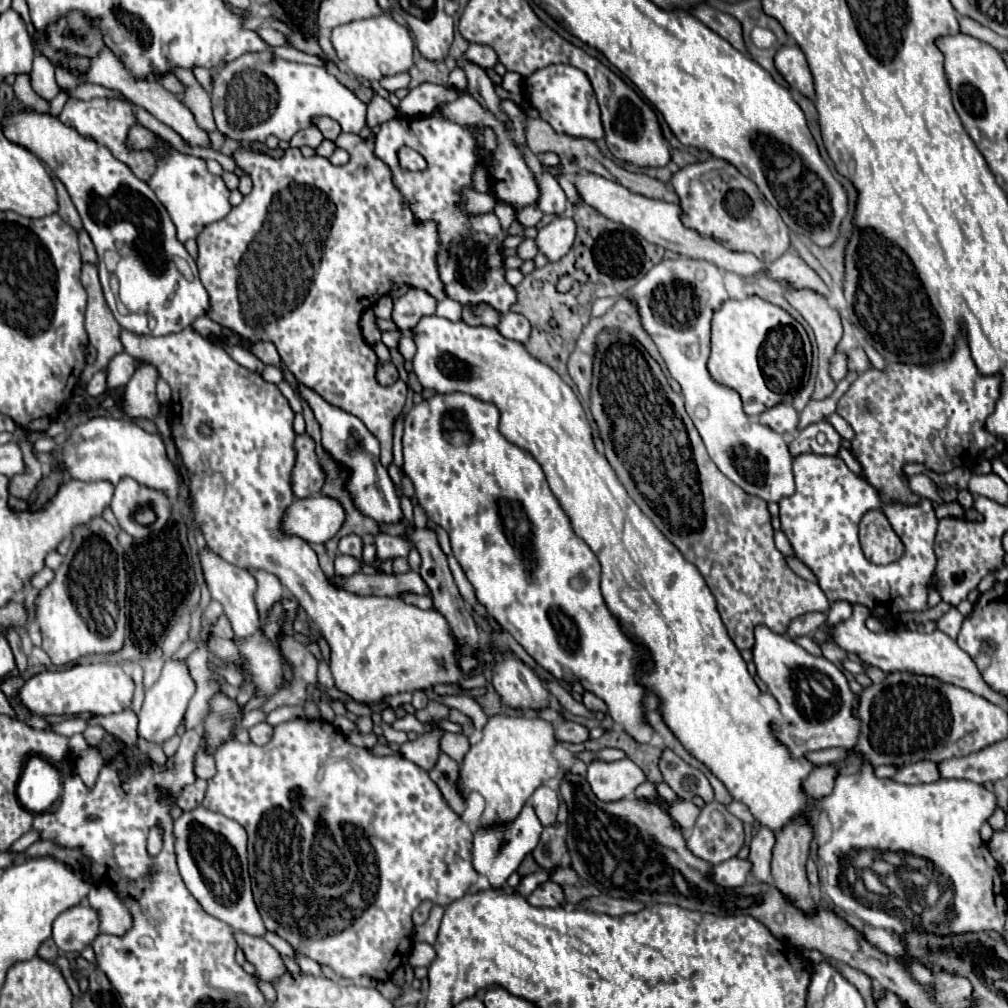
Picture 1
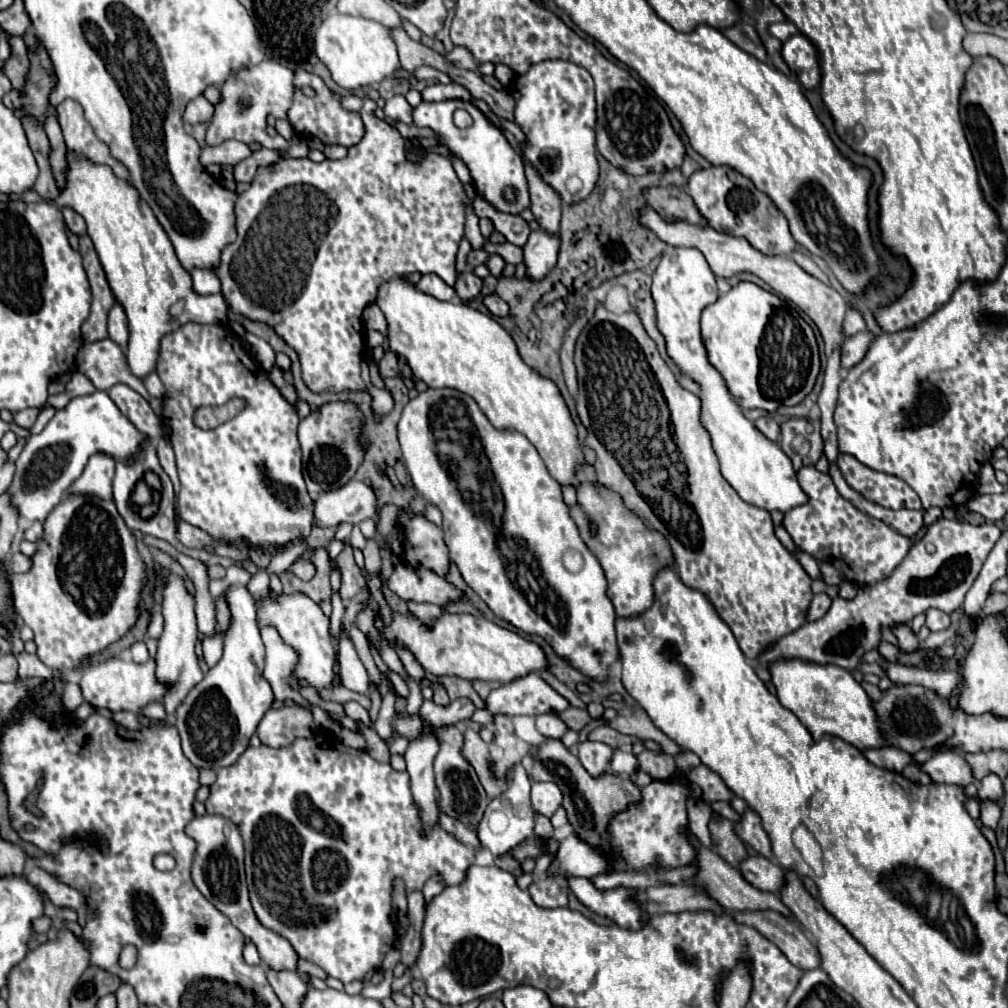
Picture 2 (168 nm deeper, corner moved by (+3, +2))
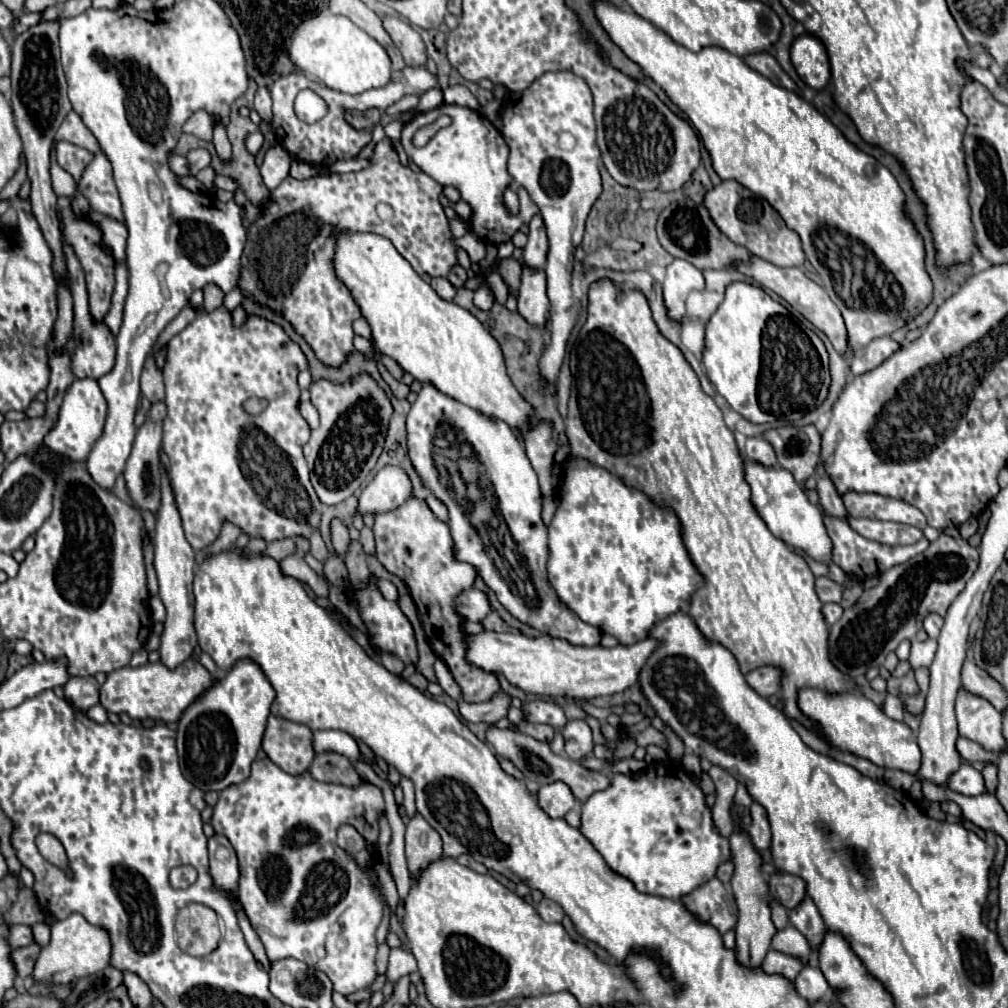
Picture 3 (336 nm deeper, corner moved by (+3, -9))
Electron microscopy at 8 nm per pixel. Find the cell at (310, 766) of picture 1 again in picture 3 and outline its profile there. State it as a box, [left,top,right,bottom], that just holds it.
[211,759,385,995]

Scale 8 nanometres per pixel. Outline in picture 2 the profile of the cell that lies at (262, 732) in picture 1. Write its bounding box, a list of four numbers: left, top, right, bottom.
[257,704,315,748]

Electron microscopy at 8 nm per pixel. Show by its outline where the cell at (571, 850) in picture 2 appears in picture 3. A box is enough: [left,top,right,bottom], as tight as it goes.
[579,761,729,901]

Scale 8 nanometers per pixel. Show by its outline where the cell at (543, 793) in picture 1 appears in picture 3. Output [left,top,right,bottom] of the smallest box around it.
[539,781,577,819]

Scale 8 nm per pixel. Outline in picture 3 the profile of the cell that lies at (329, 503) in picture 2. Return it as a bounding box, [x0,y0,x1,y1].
[359,465,413,513]

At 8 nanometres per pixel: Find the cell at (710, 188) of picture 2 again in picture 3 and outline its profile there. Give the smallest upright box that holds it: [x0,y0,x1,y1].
[705,179,805,267]

